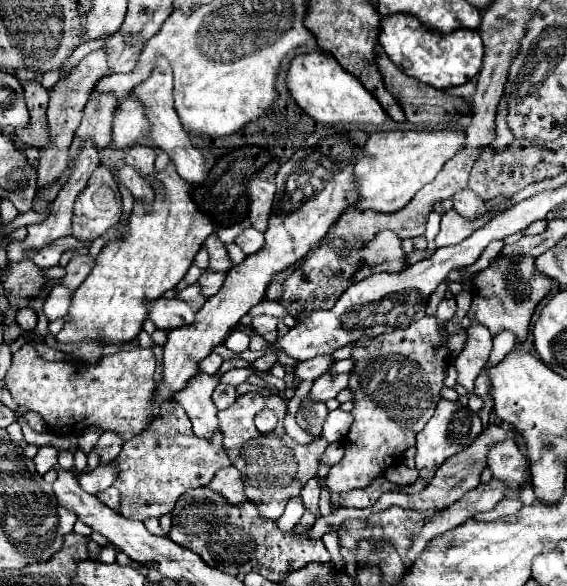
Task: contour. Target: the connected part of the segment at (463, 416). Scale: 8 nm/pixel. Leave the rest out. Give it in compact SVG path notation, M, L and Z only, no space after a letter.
M441 399L435 407L433 417L425 425L425 429L417 435L417 469L437 469L445 459L463 451L469 441L473 441L481 433L481 419L469 407L461 405L459 401Z

